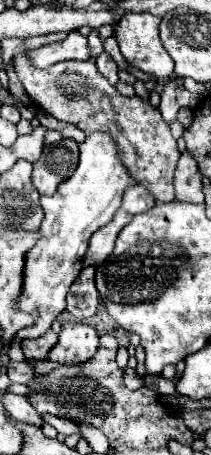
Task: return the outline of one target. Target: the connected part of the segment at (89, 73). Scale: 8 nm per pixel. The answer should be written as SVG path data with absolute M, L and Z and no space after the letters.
M16 55L16 73L26 93L37 107L54 115L58 121L70 123L82 129L86 135L104 131L112 135L120 159L130 177L150 189L158 203L174 201L174 171L178 163L176 139L170 135L168 125L160 117L160 111L138 97L124 97L104 81L94 61L62 61L48 69L32 69L24 55Z

